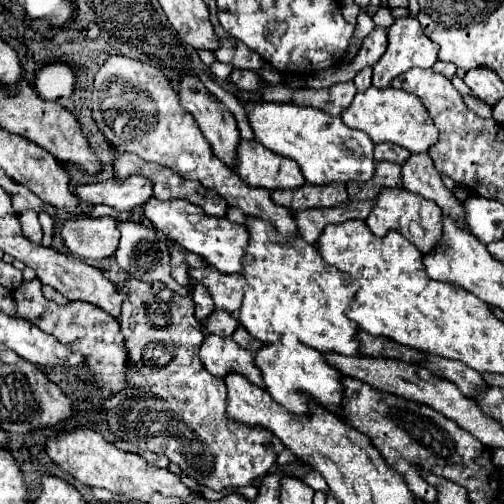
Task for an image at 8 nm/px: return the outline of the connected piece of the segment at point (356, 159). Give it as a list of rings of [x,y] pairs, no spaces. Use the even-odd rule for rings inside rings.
[[[251,102],[245,110],[249,116],[249,124],[253,128],[255,140],[259,140],[263,146],[267,146],[273,152],[295,160],[309,184],[317,184],[317,186],[333,184],[333,182],[347,184],[351,180],[367,182],[375,174],[375,160],[373,160],[373,146],[375,144],[373,144],[373,140],[365,132],[347,128],[339,116],[331,116],[331,114],[317,110],[317,108],[303,108],[303,106],[295,106],[295,104],[275,104],[275,102],[263,102],[263,104]],[[353,138],[355,138],[357,148],[349,146],[349,140],[353,140]]]

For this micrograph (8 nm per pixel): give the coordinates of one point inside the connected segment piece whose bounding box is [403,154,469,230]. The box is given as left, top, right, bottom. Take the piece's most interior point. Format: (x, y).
(419, 175)

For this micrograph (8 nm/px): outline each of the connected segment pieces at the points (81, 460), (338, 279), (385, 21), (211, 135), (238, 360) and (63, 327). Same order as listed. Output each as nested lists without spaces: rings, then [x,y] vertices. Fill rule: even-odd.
[[[75,428],[73,432],[51,438],[47,442],[47,454],[61,470],[71,474],[81,484],[107,488],[115,494],[123,494],[137,502],[147,502],[155,492],[159,492],[163,496],[179,496],[179,498],[187,498],[191,494],[191,490],[181,482],[179,474],[173,474],[171,470],[163,470],[163,468],[155,468],[155,466],[147,464],[139,454],[125,452],[125,450],[105,442],[101,434],[97,434],[89,428]]]
[[[249,216],[247,230],[251,234],[251,242],[243,252],[241,275],[247,278],[253,290],[249,290],[243,298],[243,306],[239,310],[241,326],[263,344],[277,346],[279,336],[295,336],[299,342],[319,352],[337,352],[345,356],[361,354],[361,344],[357,340],[359,326],[345,316],[347,308],[351,306],[351,300],[355,300],[355,294],[359,292],[357,278],[351,278],[349,274],[329,266],[319,256],[319,252],[311,244],[307,244],[303,238],[285,238],[279,232],[275,232],[275,228],[265,220]]]
[[[379,6],[379,10],[377,10],[371,18],[373,18],[375,26],[383,26],[383,28],[389,28],[389,26],[395,22],[395,18],[393,18],[391,10],[389,10],[389,8],[385,8],[385,6]]]
[[[185,76],[179,82],[179,102],[199,124],[199,130],[211,144],[213,154],[233,170],[237,166],[237,144],[239,144],[239,130],[233,114],[203,86],[203,82],[197,76]]]
[[[209,334],[203,340],[203,346],[199,350],[199,356],[203,360],[203,366],[219,378],[225,378],[227,374],[241,374],[251,384],[257,384],[263,388],[263,376],[259,368],[255,368],[255,354],[241,348],[233,338],[223,338]]]
[[[37,278],[23,282],[23,286],[13,292],[13,300],[17,302],[19,316],[25,316],[43,332],[55,336],[73,352],[81,352],[85,356],[87,368],[97,376],[97,384],[101,384],[101,388],[121,392],[127,386],[127,350],[123,344],[123,334],[119,332],[119,322],[115,318],[87,302],[71,302],[69,306],[59,306],[47,300],[41,294],[41,282]]]

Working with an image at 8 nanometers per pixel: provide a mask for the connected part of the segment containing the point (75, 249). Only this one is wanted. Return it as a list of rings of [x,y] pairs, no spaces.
[[[73,218],[63,222],[65,246],[81,260],[103,260],[115,254],[119,244],[119,220],[115,218]]]

